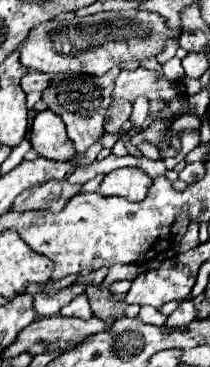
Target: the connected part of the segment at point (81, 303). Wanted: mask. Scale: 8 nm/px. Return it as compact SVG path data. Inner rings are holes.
M82 294L82 296L76 296L70 304L66 304L62 310L60 310L62 316L74 316L74 318L82 318L82 320L90 320L92 310L90 310L90 304L88 304L88 296Z

